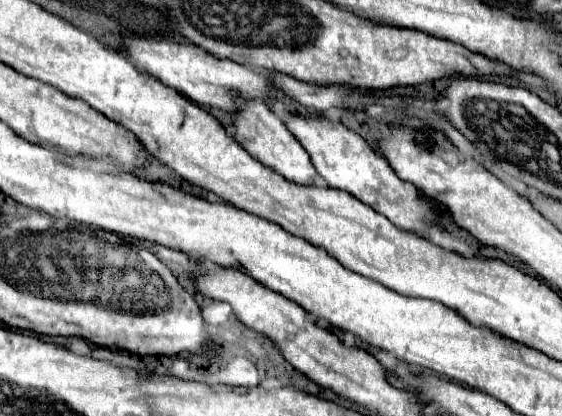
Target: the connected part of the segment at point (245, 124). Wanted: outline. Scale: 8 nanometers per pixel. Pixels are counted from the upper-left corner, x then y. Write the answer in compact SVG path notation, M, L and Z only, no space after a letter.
M241 101L237 111L233 111L235 117L235 139L241 147L245 147L253 157L257 157L263 165L275 169L277 173L285 175L289 181L297 181L301 185L311 185L315 177L315 167L309 159L309 153L301 147L301 143L287 131L283 121L261 101Z

